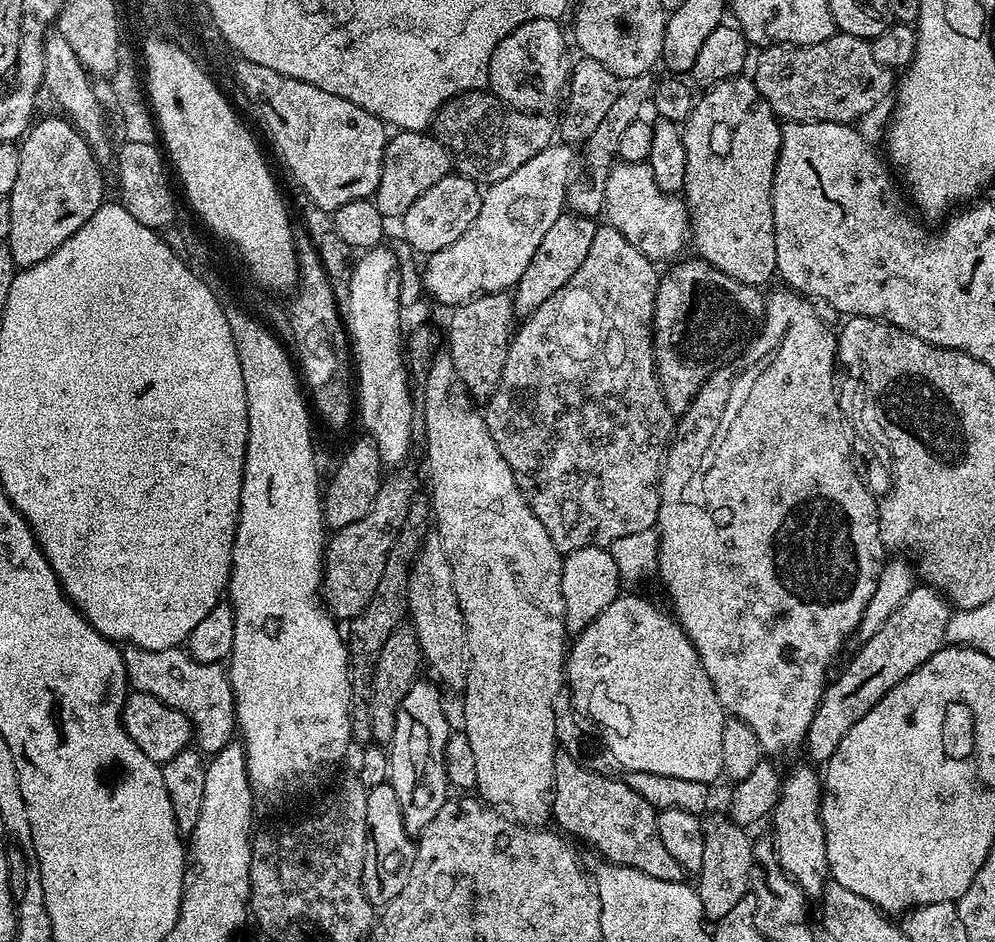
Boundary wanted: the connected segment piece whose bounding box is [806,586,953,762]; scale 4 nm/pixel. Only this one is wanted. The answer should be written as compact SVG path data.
M916 586L882 622L878 634L874 638L863 641L856 652L856 657L840 672L840 677L827 685L818 702L818 710L810 722L810 730L806 737L806 749L812 760L826 762L838 750L842 738L854 727L854 722L862 718L875 704L898 682L902 682L922 662L930 659L936 651L945 647L946 622L951 618L953 609L944 595L931 586Z

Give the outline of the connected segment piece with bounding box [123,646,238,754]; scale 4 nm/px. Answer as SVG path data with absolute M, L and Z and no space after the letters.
M128 646L123 649L123 653L131 687L137 692L150 694L166 706L186 714L194 729L195 743L200 743L199 747L205 753L218 753L230 743L238 728L236 697L232 695L229 673L225 669L223 672L219 663L196 661L189 651L180 646L166 650L146 650Z

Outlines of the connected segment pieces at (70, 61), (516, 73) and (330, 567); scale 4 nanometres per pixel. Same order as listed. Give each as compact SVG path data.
M59 32L49 33L45 37L43 48L43 76L44 85L47 92L55 98L57 104L66 112L64 113L69 118L69 121L75 125L77 131L84 139L92 145L92 153L95 154L97 163L104 164L105 161L114 156L114 148L112 152L112 140L108 137L108 126L106 124L106 116L101 104L98 102L98 94L92 86L92 78L87 73L80 62L78 56L71 49L70 44L66 42L64 35Z
M556 20L526 22L518 26L518 30L506 34L506 38L502 38L498 46L494 46L488 67L488 88L503 104L509 104L520 112L548 114L553 111L551 108L556 103L557 107L565 99L570 79L570 59L568 60L568 48L564 45L564 32L558 25Z
M391 476L381 483L378 498L374 498L374 506L370 506L370 514L358 518L358 522L350 522L350 526L335 529L324 549L322 599L337 621L353 620L370 598L377 596L378 582L382 582L386 570L386 558L402 534L402 526L406 526L412 501L417 499L414 477Z

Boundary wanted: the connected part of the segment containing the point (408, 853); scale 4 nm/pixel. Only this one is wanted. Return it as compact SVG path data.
M391 782L368 789L366 822L368 823L368 837L362 870L364 893L373 906L383 906L389 904L394 898L398 898L398 894L402 894L402 886L406 886L410 878L410 870L416 861L417 841L408 833L402 822L398 794L394 794L394 786Z

